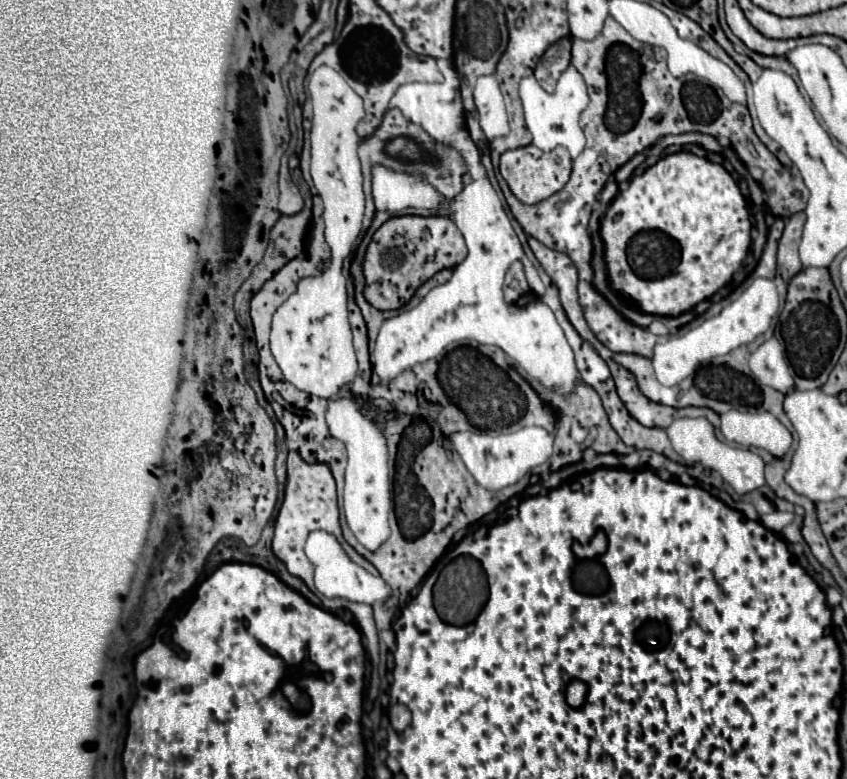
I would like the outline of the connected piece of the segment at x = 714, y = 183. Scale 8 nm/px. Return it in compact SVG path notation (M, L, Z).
M679 151L679 153L671 153L663 159L659 159L653 167L649 167L645 173L636 175L629 183L629 189L621 191L609 205L603 221L601 221L601 237L605 243L605 261L607 261L607 271L609 271L609 279L613 289L623 291L625 295L629 295L633 301L639 301L641 311L651 313L651 315L663 315L663 317L677 317L689 309L693 309L697 303L709 299L713 293L717 293L729 279L731 275L739 269L739 265L743 263L749 245L751 245L751 221L749 221L749 211L747 211L747 203L745 197L741 195L739 185L735 183L735 179L725 171L723 165L719 163L711 163L705 157L697 157L689 151Z

